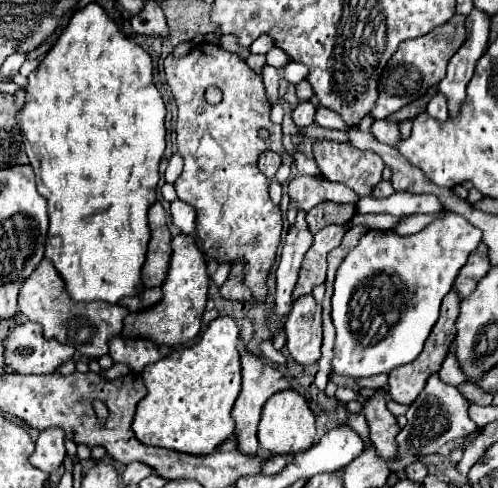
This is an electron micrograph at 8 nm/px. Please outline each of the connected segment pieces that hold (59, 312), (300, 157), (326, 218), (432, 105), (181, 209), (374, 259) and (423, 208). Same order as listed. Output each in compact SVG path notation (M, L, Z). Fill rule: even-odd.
M44 257L40 265L34 269L34 273L22 283L22 289L18 295L18 309L26 319L42 325L46 339L54 337L60 343L68 343L80 355L86 355L86 357L106 355L108 341L122 331L122 321L128 315L128 309L122 305L80 303L68 297L64 281L48 257Z
M296 151L296 167L300 173L306 173L306 175L320 175L320 169L316 163L304 163L304 153Z
M322 201L306 213L308 229L318 233L328 225L346 225L354 215L354 205L338 205L332 201Z
M436 93L430 101L428 101L428 107L426 107L426 113L438 121L444 121L448 117L448 103L446 103L446 97L442 93Z
M176 199L170 207L170 213L172 213L172 221L174 225L184 233L184 235L190 235L194 239L198 239L198 229L196 229L196 211L194 207L190 207L188 203Z
M448 213L442 219L432 221L428 227L414 235L398 235L394 229L368 231L360 243L344 257L336 271L334 295L332 295L332 323L336 327L336 343L334 343L334 359L332 367L336 373L346 377L372 377L378 373L390 373L394 367L406 365L414 361L424 341L438 319L440 303L444 295L452 289L452 283L466 263L468 255L480 245L482 231L468 223L462 215ZM376 287L376 317L360 317L364 307L370 303L372 291Z
M394 193L388 199L360 199L356 203L358 213L370 211L388 211L394 215L412 215L412 213L446 213L442 203L434 195L412 195L412 193Z

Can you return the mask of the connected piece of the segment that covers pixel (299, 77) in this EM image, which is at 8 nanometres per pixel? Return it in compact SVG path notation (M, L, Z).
M290 61L290 63L286 65L286 69L284 69L284 79L286 79L288 83L294 83L294 85L300 83L300 81L304 81L306 75L308 75L308 67L306 67L304 63Z

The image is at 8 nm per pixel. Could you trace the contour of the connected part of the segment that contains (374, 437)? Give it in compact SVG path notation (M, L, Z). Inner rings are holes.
M386 387L376 389L376 393L368 397L362 413L368 421L370 441L376 447L376 453L386 461L390 461L390 457L394 457L394 447L396 447L394 439L400 429L396 425L394 415L386 409Z

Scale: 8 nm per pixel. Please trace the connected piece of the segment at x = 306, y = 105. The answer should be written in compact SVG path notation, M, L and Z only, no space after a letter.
M300 101L298 107L292 111L292 119L298 127L308 127L314 123L314 113L316 113L316 107L310 101Z

